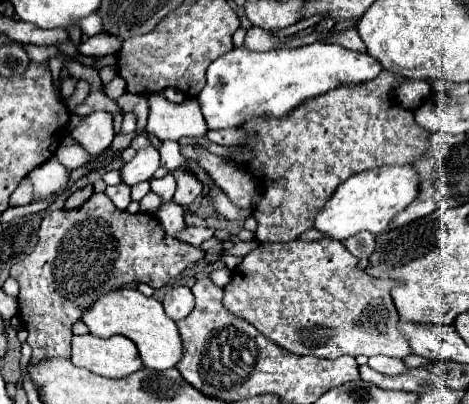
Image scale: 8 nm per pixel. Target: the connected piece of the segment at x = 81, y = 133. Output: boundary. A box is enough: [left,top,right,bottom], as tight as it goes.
[70,112,114,156]

